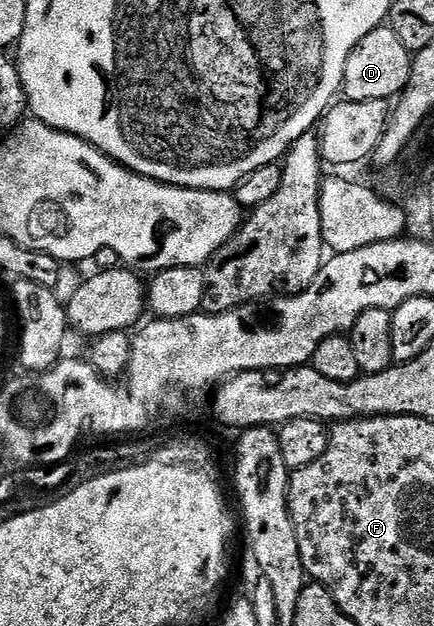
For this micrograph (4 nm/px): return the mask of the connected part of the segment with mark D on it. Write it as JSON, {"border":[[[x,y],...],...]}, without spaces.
{"border":[[[390,25],[373,29],[373,33],[361,37],[361,41],[345,61],[342,98],[349,103],[394,100],[407,88],[407,82],[411,76],[412,58],[412,52],[407,51],[405,45],[401,45],[397,33],[393,33]]]}

